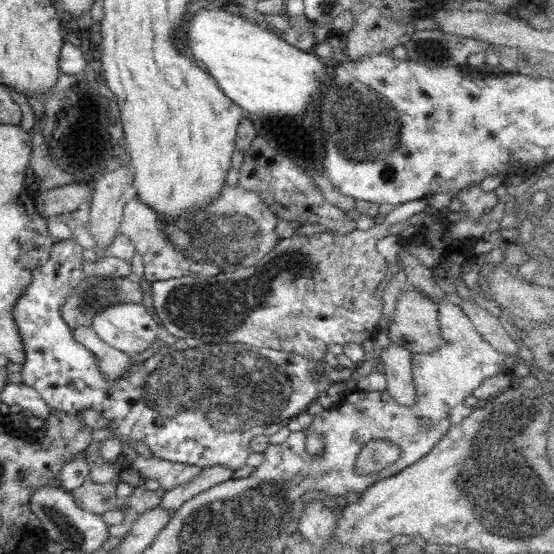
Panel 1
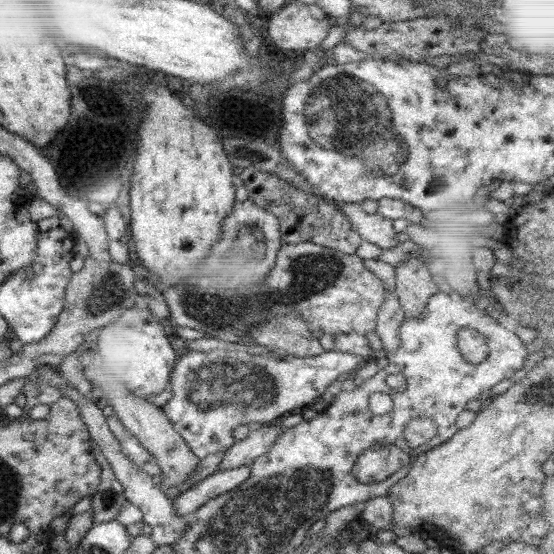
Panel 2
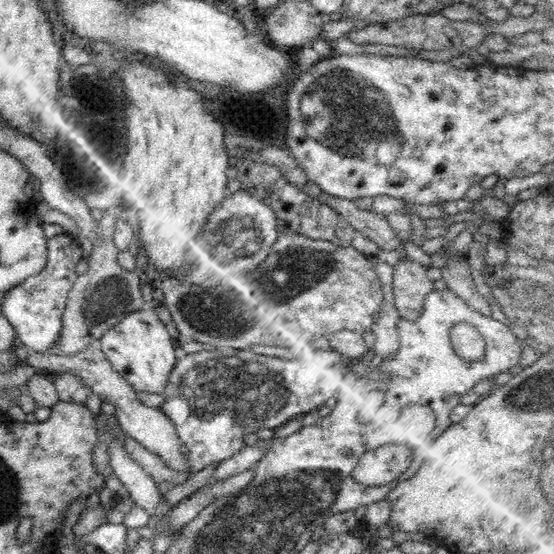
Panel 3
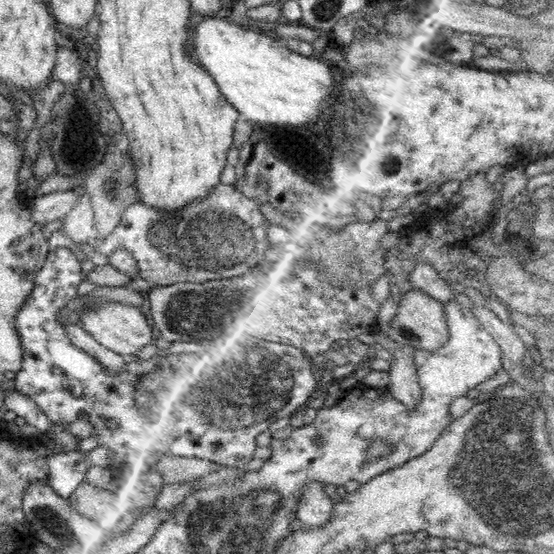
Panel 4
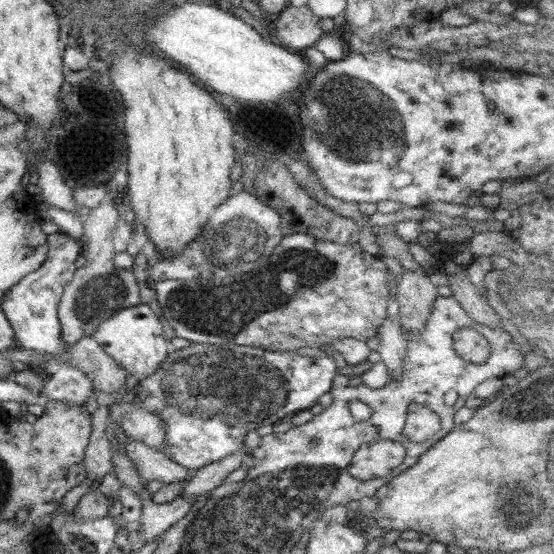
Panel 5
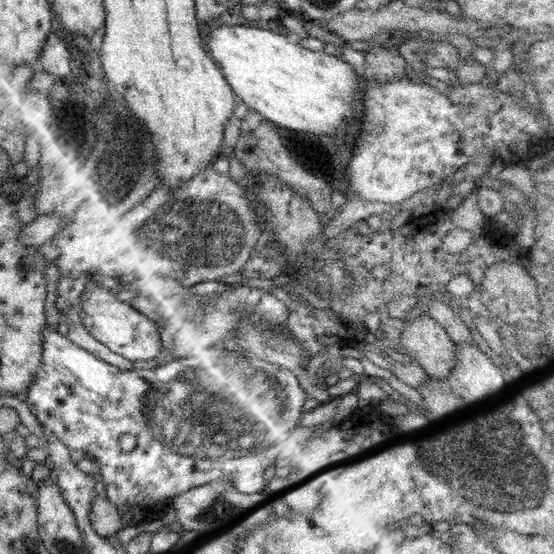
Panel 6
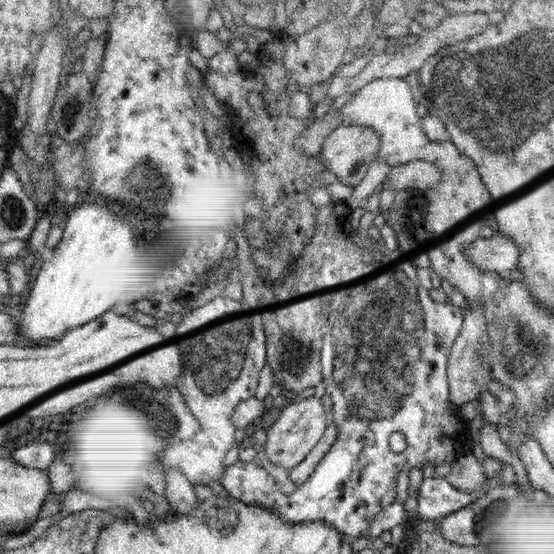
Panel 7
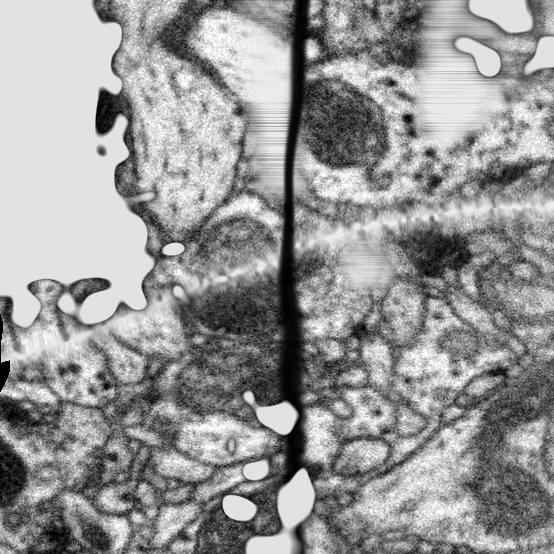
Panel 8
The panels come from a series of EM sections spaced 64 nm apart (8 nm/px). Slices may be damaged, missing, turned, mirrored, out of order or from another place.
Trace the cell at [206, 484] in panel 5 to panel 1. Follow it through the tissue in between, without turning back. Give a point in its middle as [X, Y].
[173, 500]

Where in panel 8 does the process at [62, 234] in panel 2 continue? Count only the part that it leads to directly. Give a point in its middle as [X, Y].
[74, 368]

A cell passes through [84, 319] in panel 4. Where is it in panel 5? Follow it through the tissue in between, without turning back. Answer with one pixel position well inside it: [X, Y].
[135, 338]

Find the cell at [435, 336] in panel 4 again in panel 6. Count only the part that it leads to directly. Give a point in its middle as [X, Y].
[428, 345]

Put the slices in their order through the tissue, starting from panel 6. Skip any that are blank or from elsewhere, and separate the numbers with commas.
6, 7, 4, 1, 8, 5, 3, 2

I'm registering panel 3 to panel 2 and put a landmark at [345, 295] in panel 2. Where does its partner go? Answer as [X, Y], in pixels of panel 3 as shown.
[340, 291]

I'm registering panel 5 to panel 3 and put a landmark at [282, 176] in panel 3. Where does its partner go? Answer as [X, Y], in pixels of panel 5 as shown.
[287, 180]

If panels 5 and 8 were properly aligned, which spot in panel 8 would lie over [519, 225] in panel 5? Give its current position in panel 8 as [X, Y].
[513, 220]

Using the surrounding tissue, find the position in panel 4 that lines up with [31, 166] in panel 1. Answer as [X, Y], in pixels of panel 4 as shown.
[28, 172]

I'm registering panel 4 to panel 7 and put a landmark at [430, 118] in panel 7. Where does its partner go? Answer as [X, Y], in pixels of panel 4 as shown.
[465, 401]

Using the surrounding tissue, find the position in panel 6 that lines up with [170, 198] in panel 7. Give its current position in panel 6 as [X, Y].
[361, 156]

